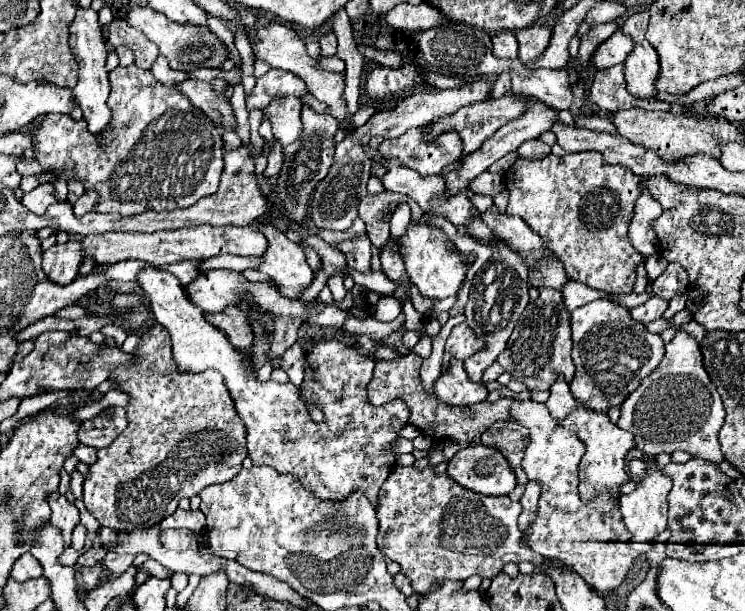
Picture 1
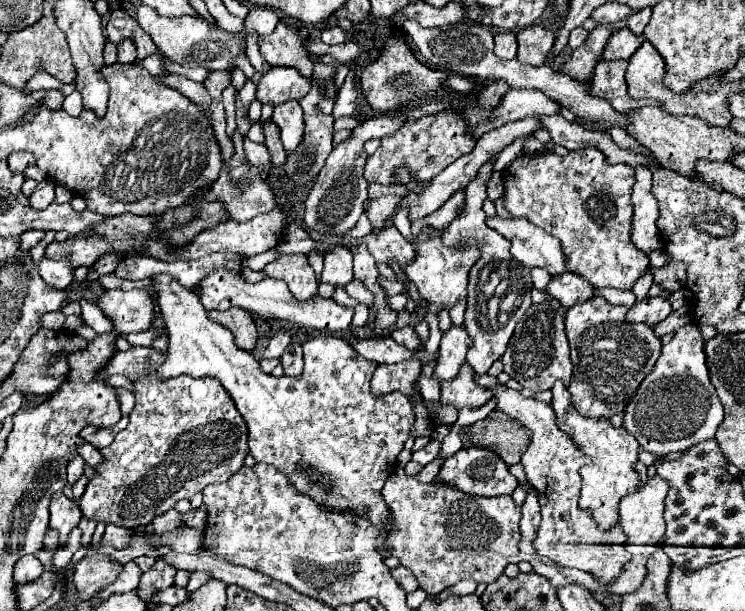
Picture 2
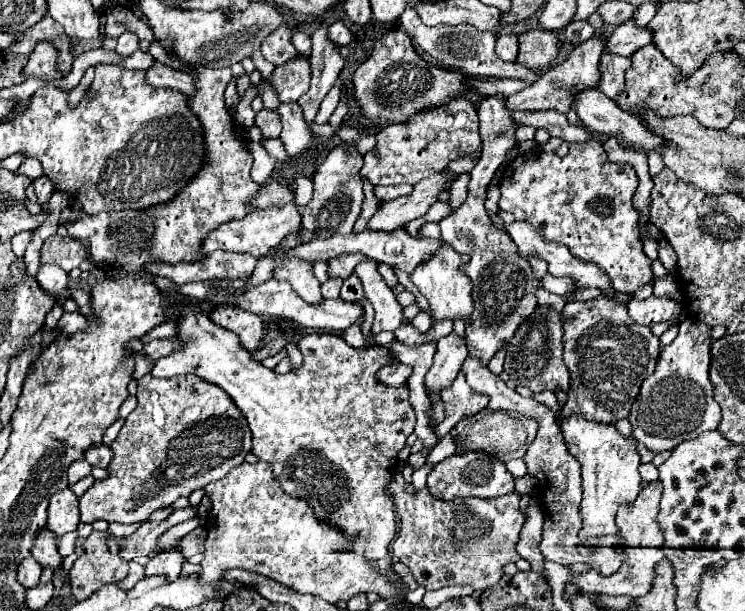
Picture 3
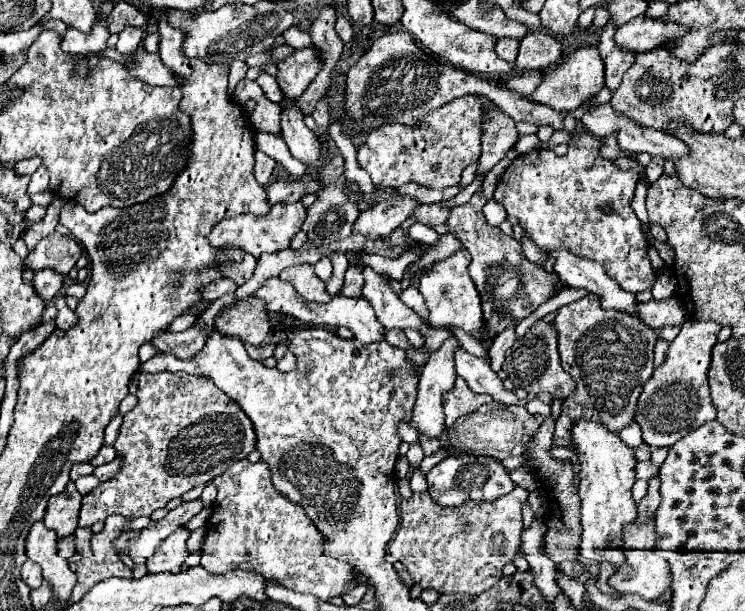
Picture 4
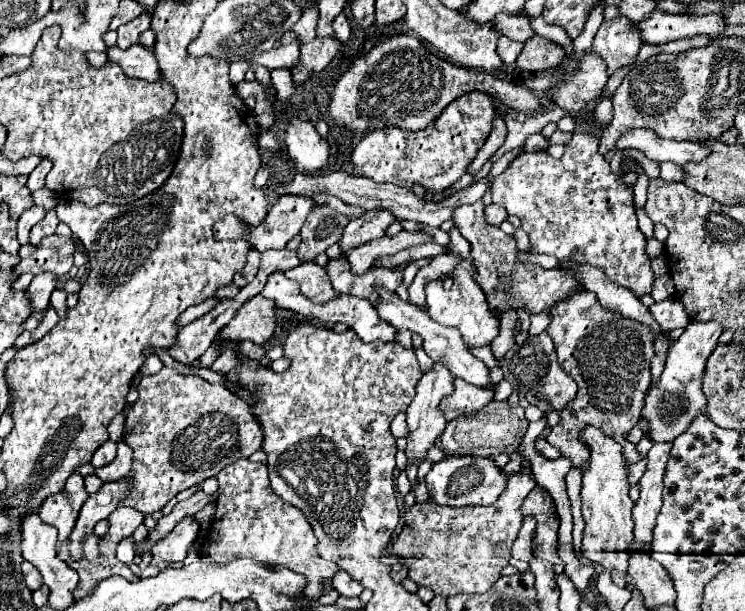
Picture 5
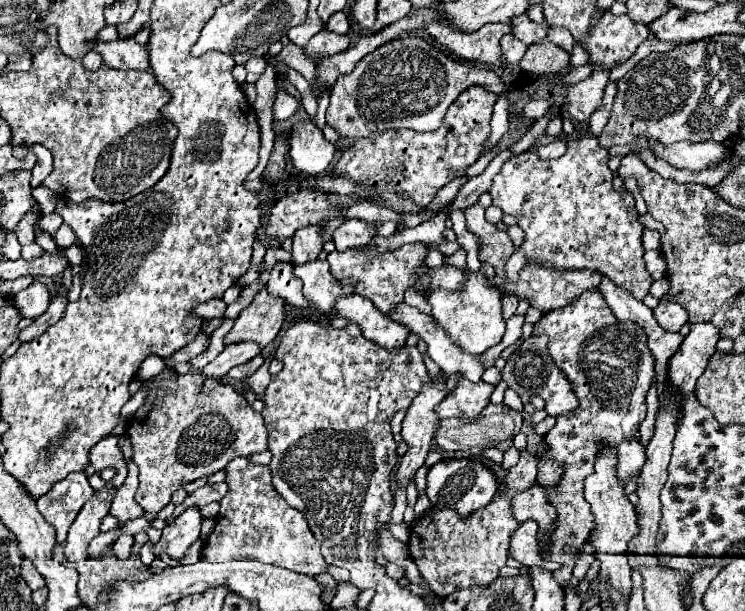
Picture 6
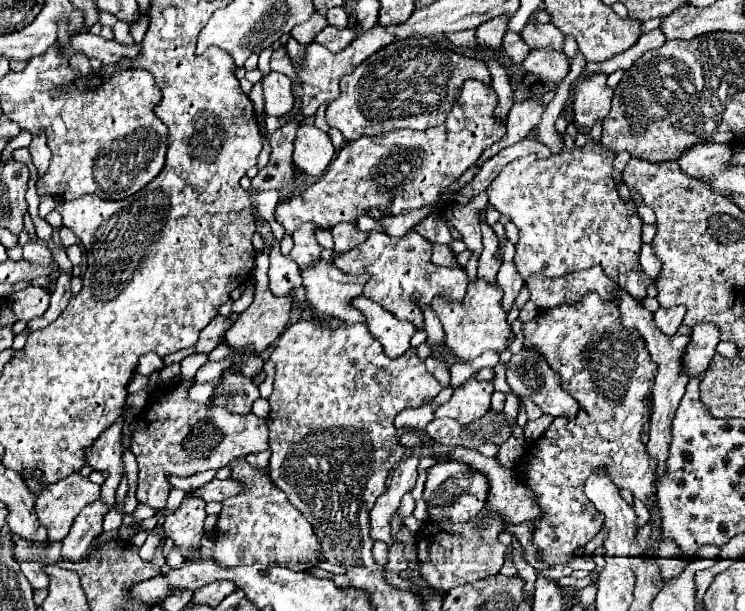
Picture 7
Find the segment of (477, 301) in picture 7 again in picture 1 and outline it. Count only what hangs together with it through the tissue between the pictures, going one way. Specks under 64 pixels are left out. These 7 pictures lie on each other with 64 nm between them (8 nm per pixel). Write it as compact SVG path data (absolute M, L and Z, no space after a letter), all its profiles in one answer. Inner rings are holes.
M410 222L408 232L400 238L400 246L402 246L402 258L404 258L404 266L406 272L410 276L410 280L418 286L422 296L428 296L432 300L442 300L442 298L450 298L450 296L458 296L460 288L464 286L466 280L466 272L470 268L470 264L466 262L468 256L474 256L474 252L466 254L460 252L454 242L438 228L430 228L424 226L422 222Z

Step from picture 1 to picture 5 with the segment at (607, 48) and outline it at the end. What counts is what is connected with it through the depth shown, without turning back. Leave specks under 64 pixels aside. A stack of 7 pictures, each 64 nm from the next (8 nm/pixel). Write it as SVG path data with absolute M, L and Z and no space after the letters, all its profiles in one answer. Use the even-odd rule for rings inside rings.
M652 12L644 22L638 24L642 32L642 40L650 44L666 44L678 38L692 38L706 34L710 38L726 32L728 24L724 24L722 16L688 16L688 14L670 14L670 12Z

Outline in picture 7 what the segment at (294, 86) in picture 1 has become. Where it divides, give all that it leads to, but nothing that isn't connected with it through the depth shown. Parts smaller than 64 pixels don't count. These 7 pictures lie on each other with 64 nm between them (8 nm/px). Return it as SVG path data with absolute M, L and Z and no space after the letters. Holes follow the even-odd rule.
M326 26L314 40L322 46L326 46L332 52L340 52L344 50L352 40L356 38L356 32L352 28L332 28Z

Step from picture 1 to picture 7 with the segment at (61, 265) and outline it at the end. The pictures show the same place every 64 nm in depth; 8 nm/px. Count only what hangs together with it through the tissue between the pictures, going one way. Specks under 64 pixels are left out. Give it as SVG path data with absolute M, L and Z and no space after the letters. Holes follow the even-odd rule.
M28 286L20 292L14 292L6 302L8 302L8 306L12 308L12 312L18 320L30 322L32 318L42 316L48 310L50 292L46 288Z

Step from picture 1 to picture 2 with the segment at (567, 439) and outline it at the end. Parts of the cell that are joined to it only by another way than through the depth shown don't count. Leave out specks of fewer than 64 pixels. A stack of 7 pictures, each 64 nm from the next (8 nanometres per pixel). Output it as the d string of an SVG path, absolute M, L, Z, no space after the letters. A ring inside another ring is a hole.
M490 374L472 376L480 388L492 390L492 396L496 398L496 410L502 410L510 418L520 420L534 432L532 442L522 456L522 466L526 470L528 482L538 490L542 508L542 524L538 528L542 534L538 532L538 538L534 541L537 553L561 566L592 572L602 584L611 583L620 574L622 566L631 559L631 554L626 552L623 545L626 542L626 534L618 524L610 532L600 532L592 516L586 510L578 508L582 468L582 454L578 446L556 426L556 416L548 404L536 398L524 398L518 390L500 384L498 378Z

